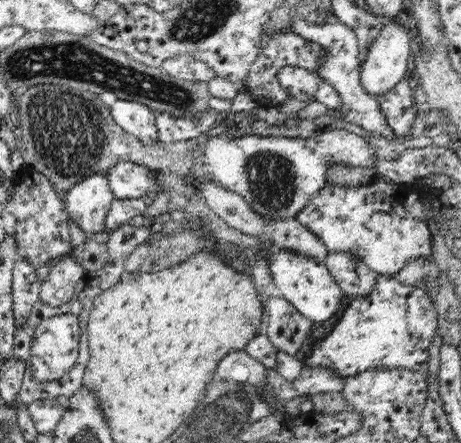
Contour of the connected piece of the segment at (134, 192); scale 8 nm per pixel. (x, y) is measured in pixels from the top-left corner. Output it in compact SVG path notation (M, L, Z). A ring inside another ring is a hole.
M121 161L105 172L113 196L119 199L136 199L156 195L161 189L153 183L153 172L142 164Z

